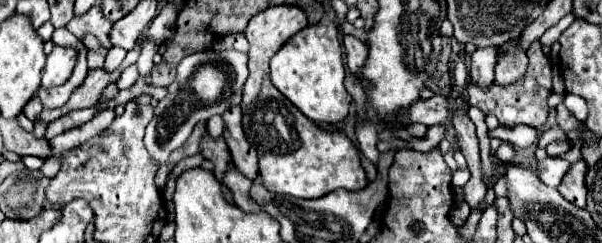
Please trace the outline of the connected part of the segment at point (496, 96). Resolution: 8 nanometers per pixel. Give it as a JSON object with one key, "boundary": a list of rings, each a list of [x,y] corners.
{"boundary":[[[535,41],[529,47],[527,57],[529,57],[527,73],[525,73],[525,77],[521,81],[517,81],[513,85],[507,85],[507,87],[491,85],[489,89],[481,89],[481,87],[469,83],[469,87],[467,87],[469,105],[479,107],[485,115],[493,113],[499,119],[499,123],[503,123],[503,125],[517,125],[517,123],[541,125],[541,123],[545,123],[547,113],[549,113],[547,97],[551,95],[551,63],[549,63],[549,57],[541,51],[539,41]]]}

